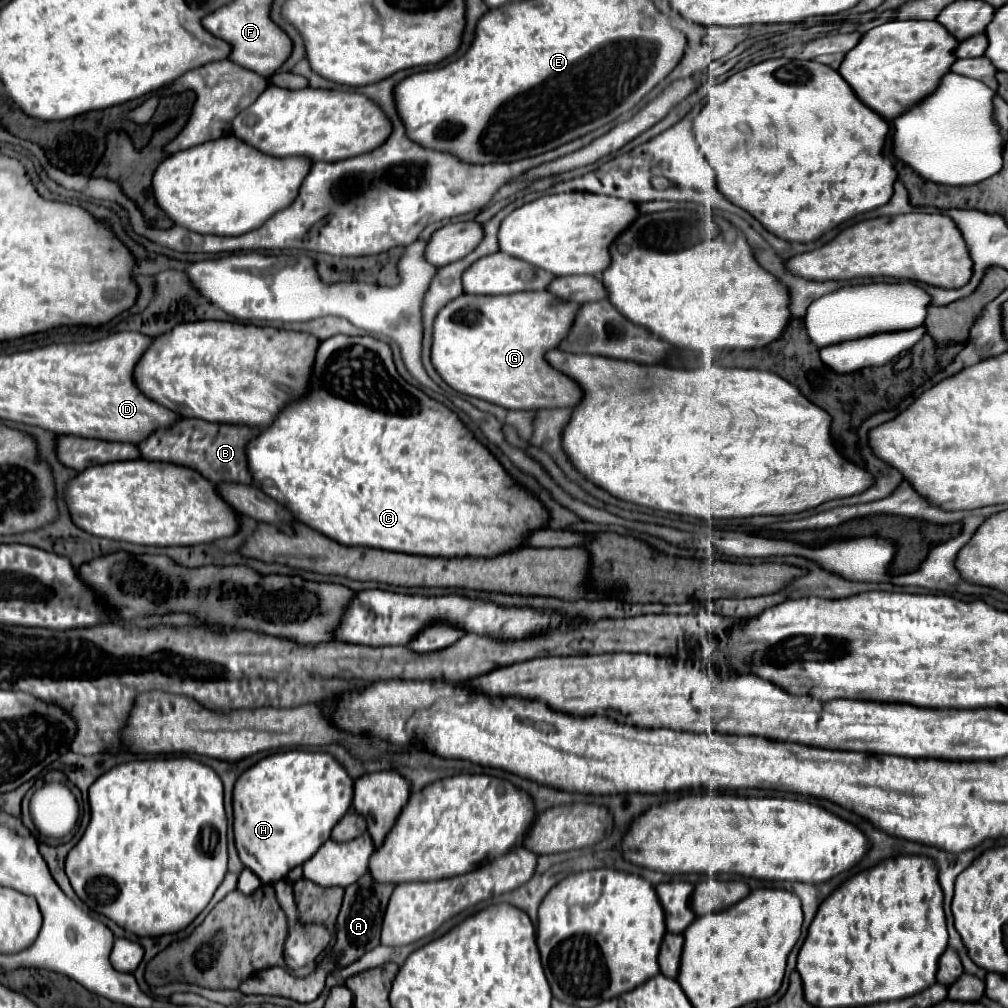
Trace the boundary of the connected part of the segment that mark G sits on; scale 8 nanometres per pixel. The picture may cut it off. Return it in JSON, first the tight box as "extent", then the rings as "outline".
{"extent":[432,291,582,409],"outline":[[[522,291],[510,295],[460,295],[450,301],[434,321],[434,343],[432,343],[432,363],[444,381],[470,397],[484,399],[488,403],[506,409],[552,409],[570,407],[574,409],[582,401],[582,387],[562,371],[554,369],[546,361],[546,353],[556,349],[570,333],[580,305],[560,301],[550,291]]]}

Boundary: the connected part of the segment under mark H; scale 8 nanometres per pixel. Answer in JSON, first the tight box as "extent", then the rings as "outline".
{"extent":[234,751,354,883],"outline":[[[284,751],[264,757],[250,769],[246,769],[234,785],[234,839],[238,857],[244,867],[252,869],[262,883],[276,883],[288,875],[290,869],[302,865],[318,847],[328,841],[332,827],[344,817],[352,805],[354,781],[346,769],[326,753],[308,751]]]}

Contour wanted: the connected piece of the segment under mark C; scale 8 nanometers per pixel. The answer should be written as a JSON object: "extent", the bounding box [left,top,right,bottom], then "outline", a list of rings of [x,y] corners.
{"extent":[246,335,550,557],"outline":[[[334,335],[322,341],[314,363],[310,393],[302,401],[288,405],[284,413],[280,413],[270,427],[266,427],[256,439],[252,439],[246,447],[246,455],[248,455],[248,467],[250,473],[254,475],[256,487],[264,489],[266,495],[278,499],[278,503],[286,503],[286,507],[290,507],[292,515],[296,515],[300,523],[324,533],[326,537],[336,539],[342,545],[364,545],[364,547],[428,555],[428,557],[466,557],[466,555],[494,557],[494,555],[502,555],[504,551],[514,551],[522,547],[528,535],[532,535],[540,527],[546,527],[550,521],[550,515],[542,505],[542,523],[540,523],[540,501],[506,473],[500,461],[480,441],[476,441],[476,437],[464,427],[464,423],[458,419],[458,415],[452,409],[448,409],[440,401],[430,399],[420,387],[410,385],[400,377],[392,359],[390,345],[372,335],[362,335],[362,337]]]}

